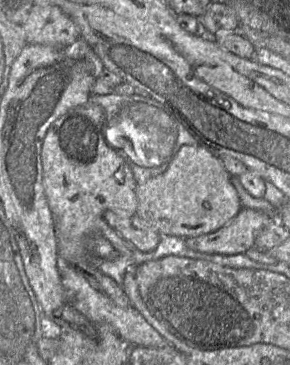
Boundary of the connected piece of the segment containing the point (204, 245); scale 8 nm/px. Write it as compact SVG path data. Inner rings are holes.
M242 208L227 224L218 230L185 238L186 245L201 253L235 255L254 247L256 236L271 217L264 212Z

